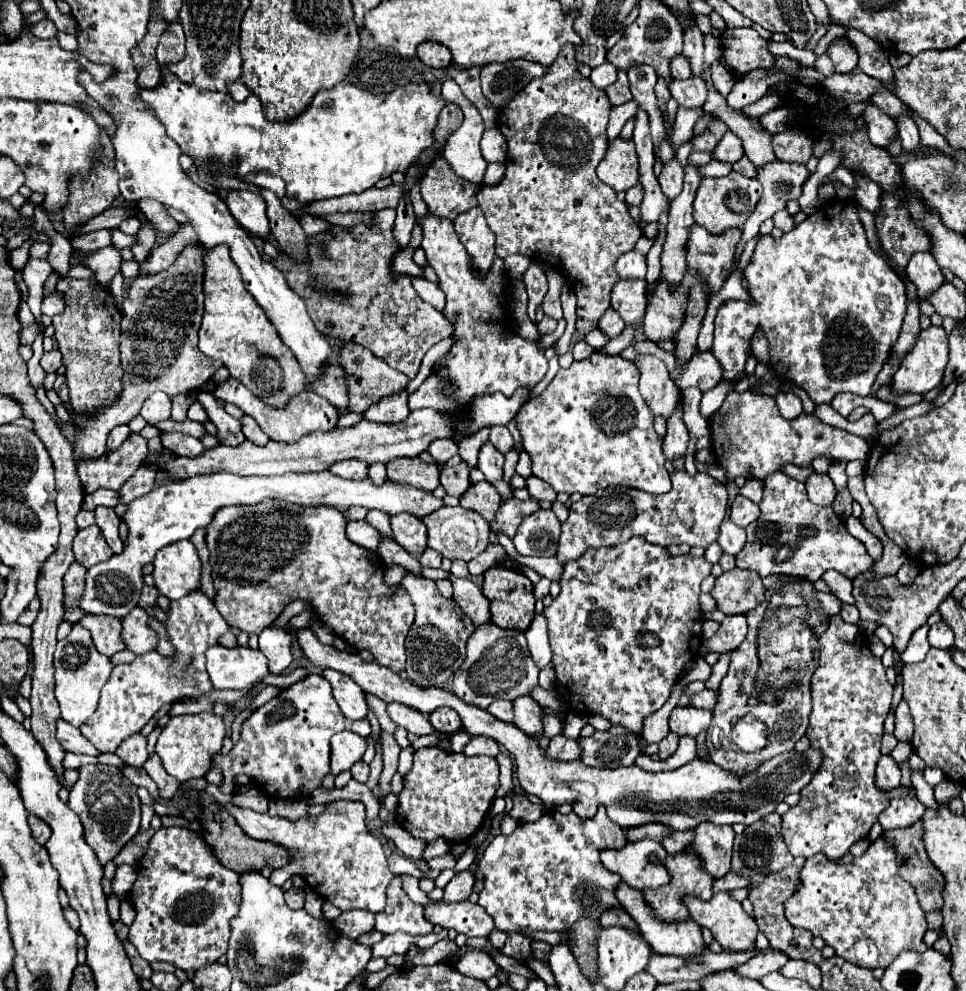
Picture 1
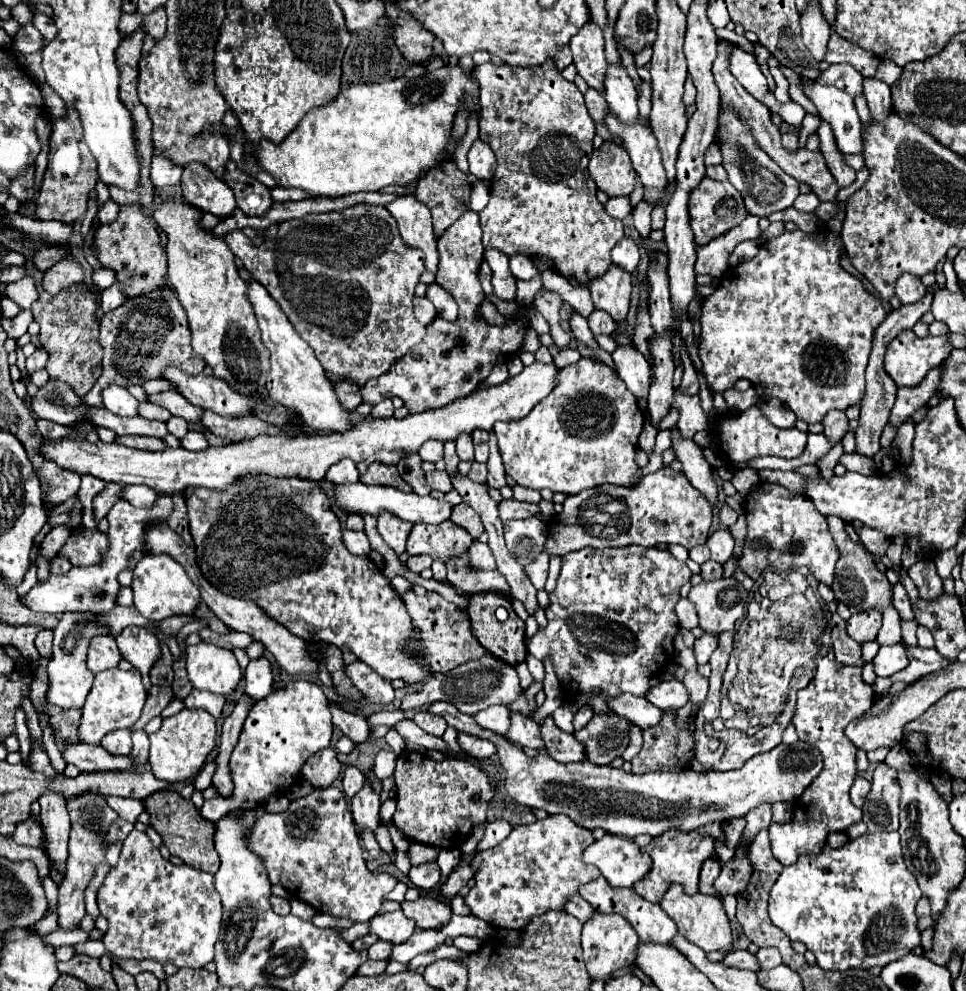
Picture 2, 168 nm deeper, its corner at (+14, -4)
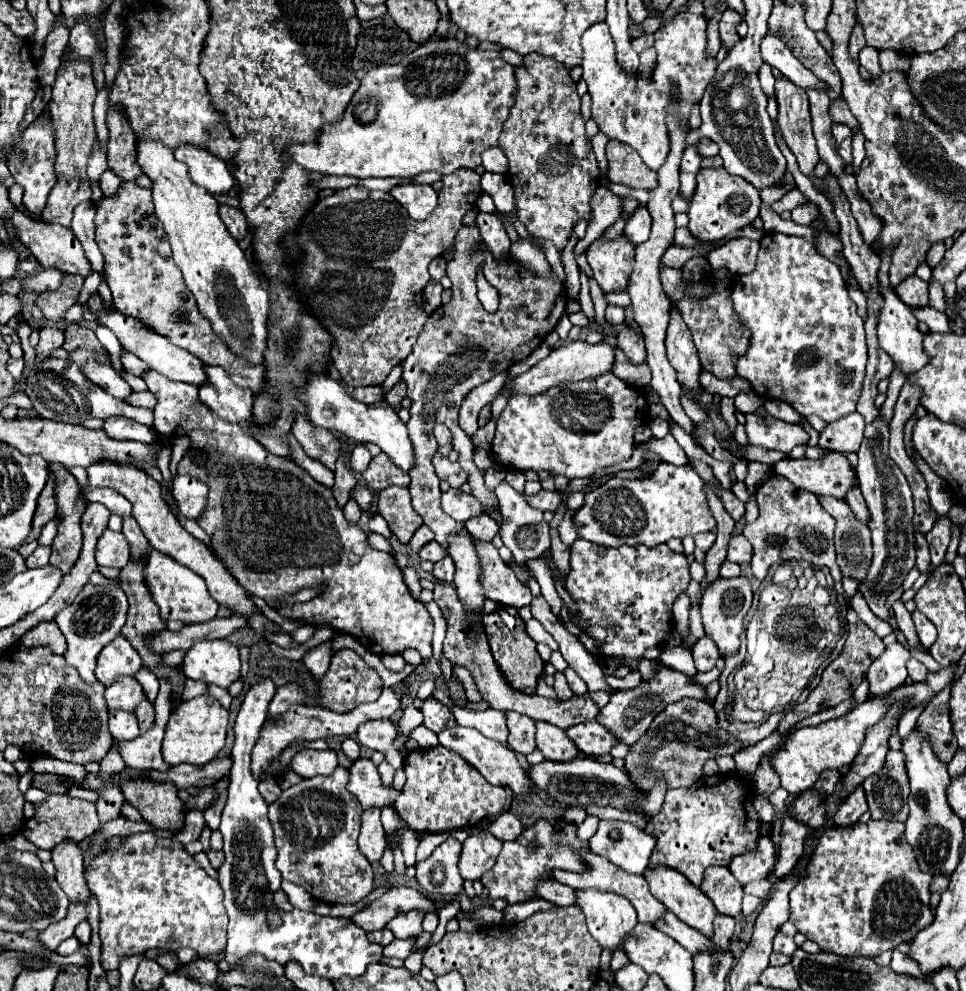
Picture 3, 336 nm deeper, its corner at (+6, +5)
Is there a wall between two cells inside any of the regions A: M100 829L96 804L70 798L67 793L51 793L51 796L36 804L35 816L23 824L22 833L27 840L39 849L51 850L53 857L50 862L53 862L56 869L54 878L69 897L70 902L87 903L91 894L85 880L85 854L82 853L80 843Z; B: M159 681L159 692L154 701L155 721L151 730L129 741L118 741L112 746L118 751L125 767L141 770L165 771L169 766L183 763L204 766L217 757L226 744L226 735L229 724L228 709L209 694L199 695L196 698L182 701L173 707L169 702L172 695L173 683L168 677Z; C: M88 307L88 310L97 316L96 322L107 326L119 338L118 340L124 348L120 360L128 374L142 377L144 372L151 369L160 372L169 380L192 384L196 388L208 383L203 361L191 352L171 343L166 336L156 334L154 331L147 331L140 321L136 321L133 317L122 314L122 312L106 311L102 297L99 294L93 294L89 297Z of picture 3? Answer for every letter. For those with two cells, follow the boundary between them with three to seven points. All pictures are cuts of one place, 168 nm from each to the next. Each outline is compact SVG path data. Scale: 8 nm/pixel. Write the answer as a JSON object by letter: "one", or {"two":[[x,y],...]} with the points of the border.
{"A":{"two":[[79,843],[75,839],[65,836],[51,850]]},"B":{"two":[[173,707],[161,740],[161,757],[170,764]]},"C":{"two":[[124,351],[134,353],[149,368]]}}

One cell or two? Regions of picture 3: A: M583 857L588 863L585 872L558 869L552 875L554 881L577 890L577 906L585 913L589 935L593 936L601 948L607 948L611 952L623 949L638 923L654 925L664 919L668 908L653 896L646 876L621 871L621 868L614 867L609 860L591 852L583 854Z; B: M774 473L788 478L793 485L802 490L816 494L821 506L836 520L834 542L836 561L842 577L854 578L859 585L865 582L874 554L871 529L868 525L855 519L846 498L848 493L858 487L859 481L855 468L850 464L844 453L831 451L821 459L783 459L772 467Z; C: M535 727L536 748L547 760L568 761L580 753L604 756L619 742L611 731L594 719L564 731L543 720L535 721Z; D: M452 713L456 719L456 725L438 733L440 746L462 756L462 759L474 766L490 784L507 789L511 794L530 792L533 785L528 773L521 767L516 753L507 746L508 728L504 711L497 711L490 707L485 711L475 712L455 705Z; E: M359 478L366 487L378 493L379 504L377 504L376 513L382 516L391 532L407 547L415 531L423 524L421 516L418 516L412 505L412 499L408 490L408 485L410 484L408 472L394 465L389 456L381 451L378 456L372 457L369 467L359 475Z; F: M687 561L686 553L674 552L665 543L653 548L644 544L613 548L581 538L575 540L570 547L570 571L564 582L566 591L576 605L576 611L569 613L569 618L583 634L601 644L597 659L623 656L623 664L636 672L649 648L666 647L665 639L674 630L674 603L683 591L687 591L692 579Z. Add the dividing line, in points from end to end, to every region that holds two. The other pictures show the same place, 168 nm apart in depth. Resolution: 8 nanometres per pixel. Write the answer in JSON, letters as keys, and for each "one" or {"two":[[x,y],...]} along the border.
{"A":{"two":[[577,891],[594,888],[619,893],[636,912],[638,922]]},"B":{"two":[[817,496],[832,495],[845,500]]},"C":{"two":[[564,731],[565,735],[580,752]]},"D":{"two":[[456,725],[473,727],[486,737],[506,745]]},"E":{"two":[[407,487],[389,485],[378,493]]},"F":"one"}

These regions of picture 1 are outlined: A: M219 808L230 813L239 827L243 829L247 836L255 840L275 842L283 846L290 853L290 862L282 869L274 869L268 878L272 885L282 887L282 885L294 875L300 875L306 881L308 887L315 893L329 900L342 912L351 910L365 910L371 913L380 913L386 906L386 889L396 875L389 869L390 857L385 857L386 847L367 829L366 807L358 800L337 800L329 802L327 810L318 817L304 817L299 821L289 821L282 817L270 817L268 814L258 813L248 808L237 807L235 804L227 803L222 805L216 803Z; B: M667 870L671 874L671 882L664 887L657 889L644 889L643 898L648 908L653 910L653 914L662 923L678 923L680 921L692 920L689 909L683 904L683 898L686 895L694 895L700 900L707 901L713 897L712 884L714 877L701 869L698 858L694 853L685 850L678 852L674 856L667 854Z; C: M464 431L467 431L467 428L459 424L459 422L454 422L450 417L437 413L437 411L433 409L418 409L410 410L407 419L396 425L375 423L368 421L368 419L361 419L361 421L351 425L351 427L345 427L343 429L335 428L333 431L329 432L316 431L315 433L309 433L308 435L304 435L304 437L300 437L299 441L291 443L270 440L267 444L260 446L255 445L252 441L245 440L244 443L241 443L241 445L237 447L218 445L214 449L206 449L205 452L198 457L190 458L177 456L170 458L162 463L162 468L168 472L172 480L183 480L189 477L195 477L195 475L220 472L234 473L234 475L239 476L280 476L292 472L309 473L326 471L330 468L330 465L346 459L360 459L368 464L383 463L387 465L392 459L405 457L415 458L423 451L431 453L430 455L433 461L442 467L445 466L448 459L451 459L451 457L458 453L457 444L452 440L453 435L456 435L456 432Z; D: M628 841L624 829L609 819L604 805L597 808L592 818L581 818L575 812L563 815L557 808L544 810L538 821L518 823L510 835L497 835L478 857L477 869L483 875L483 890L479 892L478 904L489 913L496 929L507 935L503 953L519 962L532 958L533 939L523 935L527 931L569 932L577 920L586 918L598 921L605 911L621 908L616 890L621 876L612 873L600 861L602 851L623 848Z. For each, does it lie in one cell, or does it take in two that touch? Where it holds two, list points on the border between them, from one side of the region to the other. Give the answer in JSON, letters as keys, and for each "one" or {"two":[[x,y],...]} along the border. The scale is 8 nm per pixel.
{"A":"one","B":"one","C":{"two":[[451,438],[435,438],[426,450]]},"D":"one"}

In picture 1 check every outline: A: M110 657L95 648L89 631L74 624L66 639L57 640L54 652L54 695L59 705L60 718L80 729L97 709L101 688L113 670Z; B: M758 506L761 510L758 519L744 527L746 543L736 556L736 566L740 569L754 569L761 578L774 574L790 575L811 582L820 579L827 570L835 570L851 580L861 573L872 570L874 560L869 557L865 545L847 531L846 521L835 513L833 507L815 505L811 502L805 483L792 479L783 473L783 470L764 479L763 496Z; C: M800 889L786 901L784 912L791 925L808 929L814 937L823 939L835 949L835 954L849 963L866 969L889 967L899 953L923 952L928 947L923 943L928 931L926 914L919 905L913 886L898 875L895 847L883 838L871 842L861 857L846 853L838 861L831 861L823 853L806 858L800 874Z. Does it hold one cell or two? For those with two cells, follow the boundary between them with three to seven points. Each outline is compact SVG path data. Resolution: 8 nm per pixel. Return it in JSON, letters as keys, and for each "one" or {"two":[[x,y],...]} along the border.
{"A":"one","B":"one","C":"one"}

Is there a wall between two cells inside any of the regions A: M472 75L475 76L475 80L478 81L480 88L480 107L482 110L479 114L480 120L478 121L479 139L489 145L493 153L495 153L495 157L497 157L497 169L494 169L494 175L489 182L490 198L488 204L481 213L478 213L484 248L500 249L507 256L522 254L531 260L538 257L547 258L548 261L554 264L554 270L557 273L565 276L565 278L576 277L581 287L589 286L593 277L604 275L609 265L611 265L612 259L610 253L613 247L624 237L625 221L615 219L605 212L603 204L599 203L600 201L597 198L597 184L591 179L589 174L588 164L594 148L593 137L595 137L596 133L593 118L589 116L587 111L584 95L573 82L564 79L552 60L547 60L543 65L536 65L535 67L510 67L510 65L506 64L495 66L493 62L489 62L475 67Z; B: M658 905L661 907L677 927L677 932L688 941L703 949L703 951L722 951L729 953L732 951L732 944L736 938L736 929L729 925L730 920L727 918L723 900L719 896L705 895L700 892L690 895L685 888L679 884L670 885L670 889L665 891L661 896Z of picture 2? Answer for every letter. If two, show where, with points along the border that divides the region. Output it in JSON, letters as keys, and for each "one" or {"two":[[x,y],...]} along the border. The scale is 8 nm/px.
{"A":"one","B":"one"}

